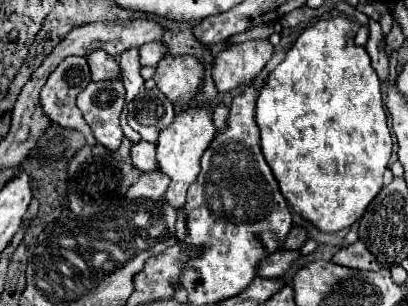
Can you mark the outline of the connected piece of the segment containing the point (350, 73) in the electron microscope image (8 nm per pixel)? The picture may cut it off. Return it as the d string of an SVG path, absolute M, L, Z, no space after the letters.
M332 17L328 21L322 19L316 25L308 27L296 39L296 43L292 45L292 49L286 53L284 61L270 73L268 83L262 87L262 91L258 95L258 101L256 101L256 123L260 127L260 147L262 147L262 155L264 155L266 163L270 165L270 169L272 169L272 173L274 173L278 185L280 185L280 191L282 191L284 199L288 201L288 205L298 215L302 215L306 221L310 221L322 233L336 233L336 231L348 229L352 223L356 223L364 215L368 203L382 189L382 175L384 175L384 171L388 167L388 161L390 161L390 155L392 155L392 137L390 137L388 117L386 117L384 103L382 103L380 81L378 81L376 71L370 65L370 57L368 57L366 49L354 45L354 41L352 41L354 35L356 35L356 31L358 31L358 25L356 23L350 23L344 17Z

